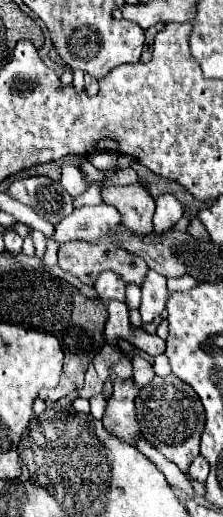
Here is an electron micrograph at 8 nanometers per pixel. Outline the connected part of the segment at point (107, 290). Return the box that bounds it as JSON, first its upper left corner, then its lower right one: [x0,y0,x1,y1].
[94,271,126,301]

